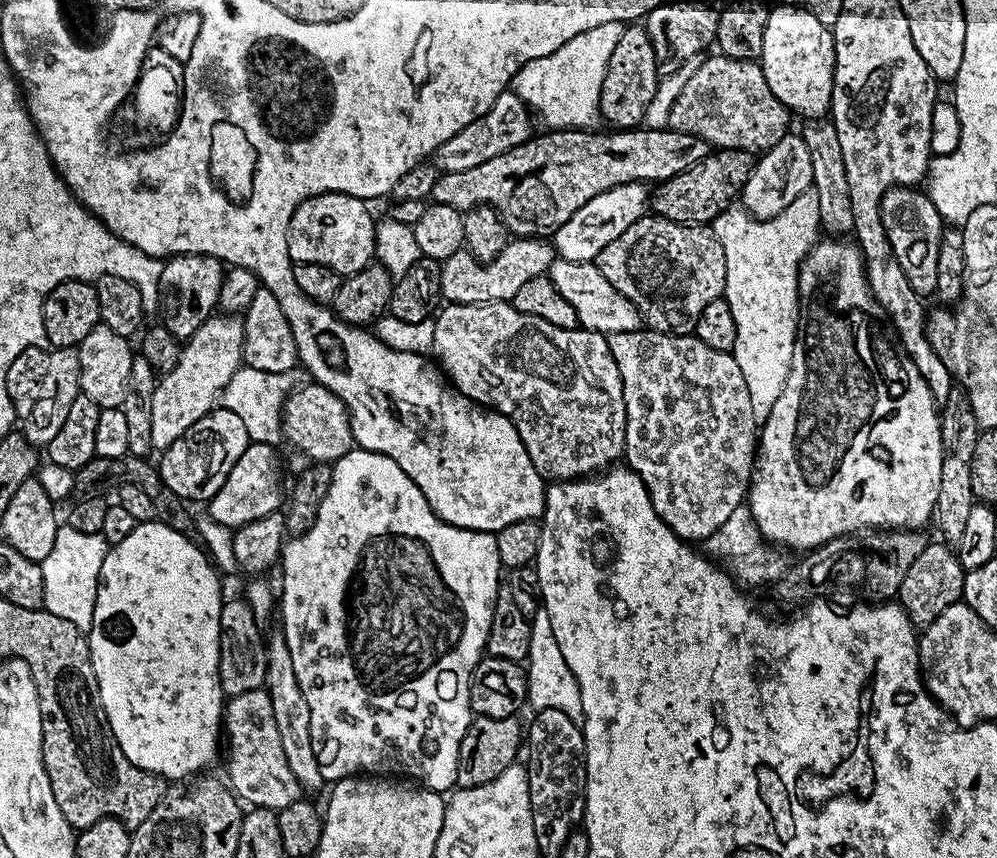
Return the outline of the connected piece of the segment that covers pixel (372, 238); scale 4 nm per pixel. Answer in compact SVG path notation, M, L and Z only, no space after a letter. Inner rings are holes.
M323 192L296 207L288 227L288 253L298 264L318 262L330 266L341 277L362 270L373 263L376 254L376 220L368 213L369 205L356 196L341 192Z

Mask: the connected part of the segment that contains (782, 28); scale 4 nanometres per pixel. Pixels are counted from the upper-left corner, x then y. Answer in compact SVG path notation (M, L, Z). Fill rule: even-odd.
M773 7L768 13L766 34L762 34L762 54L758 61L760 69L766 74L766 86L774 90L774 98L782 102L789 113L808 116L809 121L819 120L829 115L832 106L832 87L834 86L834 42L829 25L818 22L818 18L806 8Z

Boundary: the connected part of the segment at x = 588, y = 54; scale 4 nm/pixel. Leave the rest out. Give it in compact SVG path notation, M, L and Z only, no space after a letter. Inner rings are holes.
M619 20L602 22L602 26L594 26L594 30L586 30L570 38L570 42L558 46L554 54L526 61L512 79L511 91L522 98L522 102L538 117L539 123L540 120L544 123L545 129L591 129L595 125L592 123L600 116L600 94L606 62L610 62L614 42L618 42L624 27Z

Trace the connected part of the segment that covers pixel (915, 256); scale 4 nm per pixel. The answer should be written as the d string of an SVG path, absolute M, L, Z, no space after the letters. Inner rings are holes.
M912 186L892 188L882 198L880 217L886 238L890 238L890 246L898 258L898 266L902 266L906 278L910 278L914 290L921 297L931 297L938 282L938 246L942 242L946 223L938 214L934 202L930 202L927 191Z

